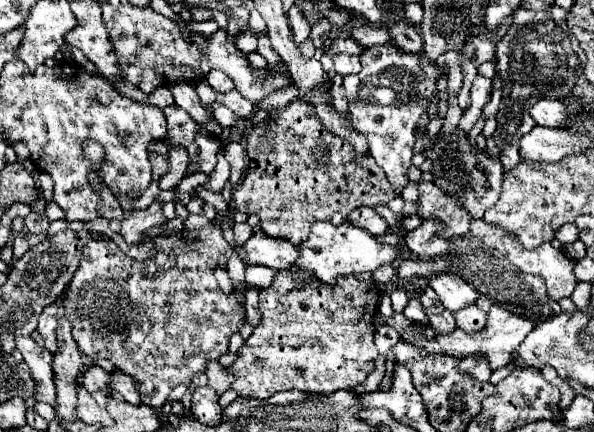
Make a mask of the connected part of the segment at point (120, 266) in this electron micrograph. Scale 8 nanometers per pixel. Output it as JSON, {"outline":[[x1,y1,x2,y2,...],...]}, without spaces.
{"outline":[[209,224,201,230,181,230,169,236,157,236,155,242,159,242,157,256,139,262,127,258,113,240,91,240,91,244,87,244,83,250,83,260,79,262,67,294,63,300,59,298,41,312,37,330,45,340,45,348,49,352,56,352,57,319,66,317,71,322,73,336,83,354,111,360,117,368,121,368,123,374,139,382,143,404,161,410,175,386,189,386,195,374,205,372,209,360,219,360,229,352,229,338,239,332,247,320,245,308,239,304,237,288,225,294,215,280,215,270,227,270,227,262,233,254,219,228]]}

